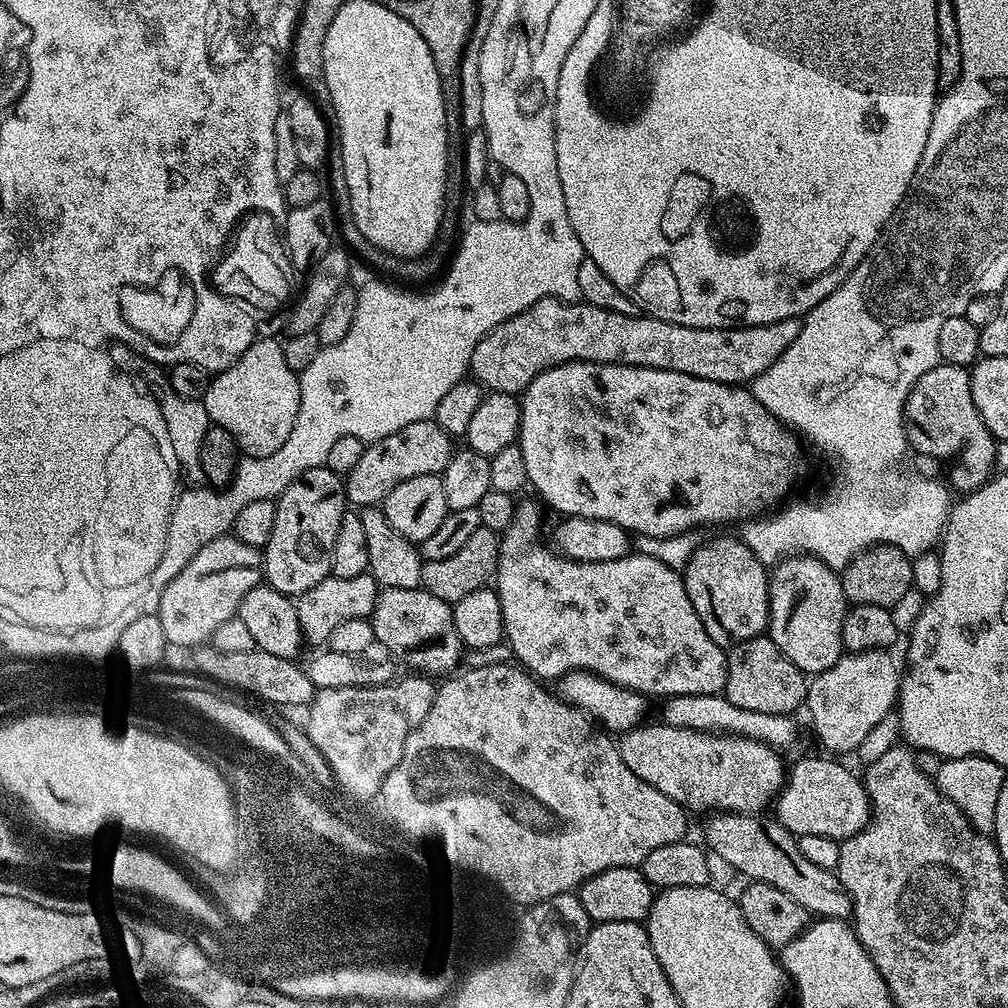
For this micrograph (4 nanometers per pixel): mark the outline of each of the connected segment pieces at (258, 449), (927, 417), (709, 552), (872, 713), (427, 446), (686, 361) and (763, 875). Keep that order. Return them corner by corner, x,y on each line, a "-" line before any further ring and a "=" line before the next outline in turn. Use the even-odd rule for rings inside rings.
258,338
248,347
246,354
242,354
242,358
234,362
234,366
215,373
209,379
202,403
211,423
225,428
245,457
272,458
278,450
282,450
282,442
290,438
290,430
294,430
294,422
300,409
300,377
290,370
290,366
286,366
284,346
279,339
276,341
=
936,364
910,390
904,403
904,429
908,435
908,442
913,453
921,452
932,460
961,460
964,469
961,470
961,480
956,488
960,494
967,494
978,490
988,483
993,475
992,463
996,460
998,441
986,430
986,422
982,422
982,414
978,414
978,406
974,406
974,394
970,394
970,372
968,368
945,364
=
720,536
709,544
701,543
683,569
686,594
706,626
706,634
722,646
746,642
765,635
768,627
769,569
746,546
743,539
=
873,650
870,652
853,652
851,654
845,654
841,656
838,662
834,662
834,666
830,666
830,670
825,672
817,672
815,675
808,680
808,698
806,701
806,709
808,708
808,716
812,719
812,728
816,731
816,736
820,739
820,744
825,753
828,754
840,754
836,752
852,752
884,719
888,716
888,711
895,709
898,704
898,697
900,694
900,681
902,679
901,669
896,669
896,664
894,661
888,657
889,653
884,650
=
435,419
410,422
410,426
402,426
402,430
398,430
386,438
371,441
365,447
362,459
358,461
358,466
354,466
354,470
346,473
347,503
360,510
380,506
390,494
390,490
394,490
394,486
419,476
440,476
446,470
452,457
454,451
452,444
454,444
453,437
449,436
446,430
442,430
442,426
438,426
=
553,296
534,302
522,312
502,322
478,346
474,346
470,365
471,379
483,386
488,392
510,392
522,394
546,370
559,364
572,364
576,360
588,360
592,364
633,364
639,368
657,368
670,370
678,374
690,374
694,378
706,378
710,382
747,385
758,374
770,370
778,358
782,358
782,350
794,342
800,333
801,317
782,318
782,322
770,322
745,328
695,328
682,326
660,320
656,316
637,314
627,316
610,310
602,310
593,304
556,300
=
725,811
709,815
709,820
704,824
703,843
715,859
717,856
725,860
734,871
748,876
744,878
749,881
778,886
778,890
790,894
790,898
799,902
813,917
848,920
852,914
852,902
840,877
833,870
822,870
822,866
814,866
814,862
809,862
802,855
802,850
798,850
798,842
792,832
786,830
779,820
766,815

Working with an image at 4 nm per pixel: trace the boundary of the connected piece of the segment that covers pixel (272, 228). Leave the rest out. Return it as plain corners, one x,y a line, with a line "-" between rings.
253,212
245,216
235,229
230,247
219,257
211,273
210,283
223,296
246,302
253,310
261,308
264,312
272,312
284,303
287,305
293,295
292,288
288,285
288,272
290,273
288,249
282,239
278,221
265,212

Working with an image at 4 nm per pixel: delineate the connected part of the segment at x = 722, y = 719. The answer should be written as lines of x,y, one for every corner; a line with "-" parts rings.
722,694
714,696
669,696
663,701
663,723
672,727
689,728
696,732
727,733
756,739
777,750
785,750
796,740
796,724
792,716
782,714
754,714
731,704

